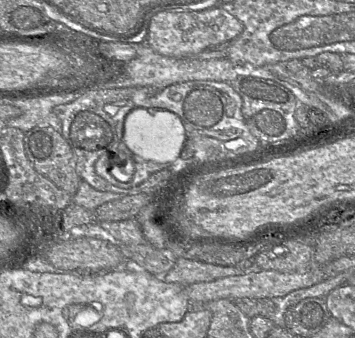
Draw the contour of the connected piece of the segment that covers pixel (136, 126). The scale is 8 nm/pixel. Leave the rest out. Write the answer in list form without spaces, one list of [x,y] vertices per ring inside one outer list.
[[[136,108],[124,120],[123,141],[135,155],[156,163],[171,163],[179,157],[186,142],[186,132],[175,113],[163,109]]]

